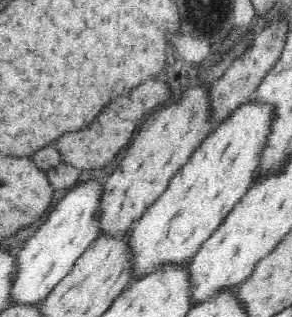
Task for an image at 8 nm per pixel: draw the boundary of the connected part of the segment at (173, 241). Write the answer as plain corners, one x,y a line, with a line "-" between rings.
253,96
242,102
221,123
216,124
201,145
190,154
186,165
170,177
167,189
150,205
131,229
131,249
135,251
135,275
141,278
155,266
165,262
189,262
207,241
218,225
227,217
233,206
245,195
253,184
256,169
260,167
261,153
272,135
272,123
276,117
275,102
261,102

